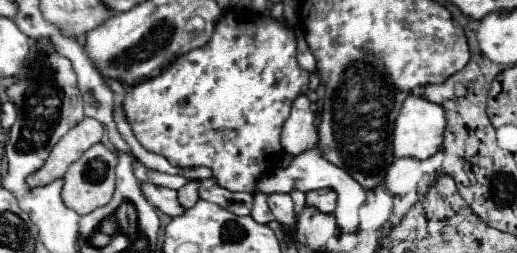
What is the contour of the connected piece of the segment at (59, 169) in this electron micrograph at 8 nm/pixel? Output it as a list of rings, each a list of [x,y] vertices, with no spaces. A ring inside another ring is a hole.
[[[83,118],[75,128],[71,128],[51,150],[51,156],[47,164],[33,176],[29,178],[31,186],[39,184],[49,184],[51,180],[63,176],[67,168],[81,158],[85,150],[89,150],[93,144],[101,142],[103,136],[103,124],[95,118]]]

